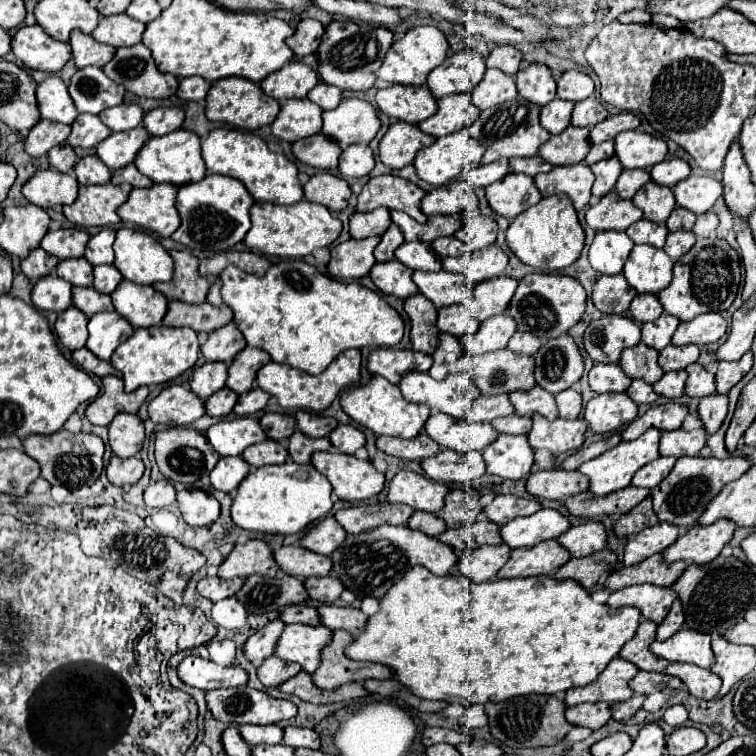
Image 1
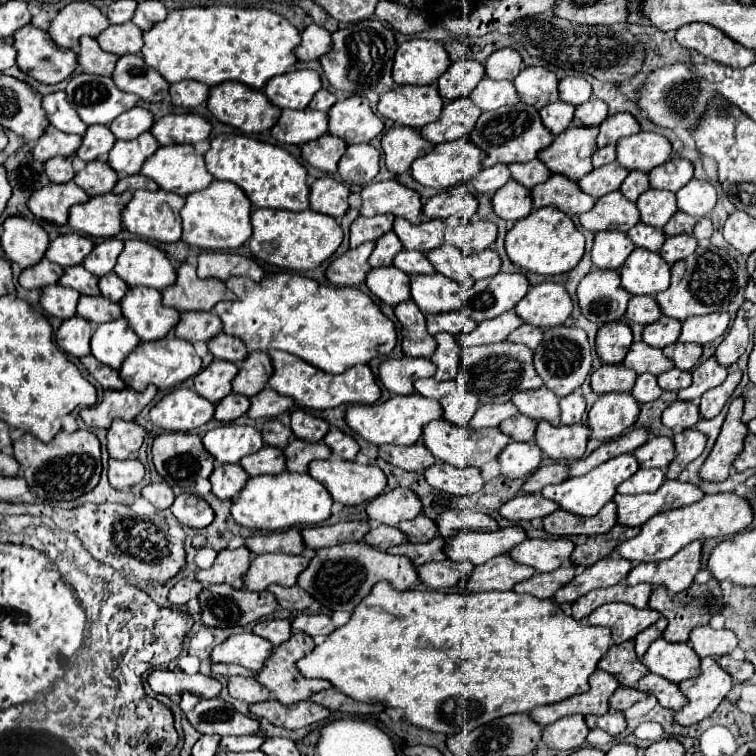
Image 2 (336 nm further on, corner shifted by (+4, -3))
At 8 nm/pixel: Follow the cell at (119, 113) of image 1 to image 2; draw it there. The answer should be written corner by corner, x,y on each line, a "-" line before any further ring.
134,107
126,113
122,113
120,117
116,117
110,125
110,131
114,133
116,139
134,139
138,135
142,135
144,131
148,131
154,123
154,117
150,111
142,109
142,107

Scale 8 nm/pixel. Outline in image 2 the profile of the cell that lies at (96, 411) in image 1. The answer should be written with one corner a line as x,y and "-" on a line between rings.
150,385
144,393
136,393
132,389
122,389
122,391
104,391
104,397
98,405
80,409
80,417
88,427
104,427
108,429
112,419
120,417
124,421
132,421
154,397
156,397
156,387

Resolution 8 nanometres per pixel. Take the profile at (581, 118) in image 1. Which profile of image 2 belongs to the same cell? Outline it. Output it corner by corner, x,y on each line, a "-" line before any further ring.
590,99
582,107
576,107
572,125
578,127
598,127
608,117
608,105
600,99

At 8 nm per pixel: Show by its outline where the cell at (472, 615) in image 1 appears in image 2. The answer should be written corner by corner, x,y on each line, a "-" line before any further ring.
376,583
372,591
354,607
350,619
346,625
334,629
324,643
316,645
314,651
306,657
302,657
296,667
298,671
312,679
326,679
332,683
334,689
340,693
348,695
354,701
362,703
378,703
384,705
386,709
402,709
404,711
404,721
410,725
434,731
434,733
444,733
444,735
456,735
460,731
472,731
480,725
490,723
492,719
512,715
512,713
528,713
538,705
550,705
564,701
568,697
580,695
588,691
588,677
596,669
598,661
610,647
610,629
608,627
590,627
584,625
572,617
566,617
554,601
540,601
532,595
518,595
514,591
486,591
486,593
442,593
442,591
394,591
390,583

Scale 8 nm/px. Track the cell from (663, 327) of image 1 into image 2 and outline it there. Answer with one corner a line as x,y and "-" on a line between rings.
664,317
658,319
656,323
650,323
644,327
644,341
652,347
666,347
676,343
680,337
680,321

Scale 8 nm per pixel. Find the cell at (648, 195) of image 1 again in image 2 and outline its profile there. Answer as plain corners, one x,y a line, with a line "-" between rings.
648,189
646,193
638,197
636,205
640,209
642,223
658,227
658,229
662,229
664,223
678,211
676,195
670,191
660,191
660,189

